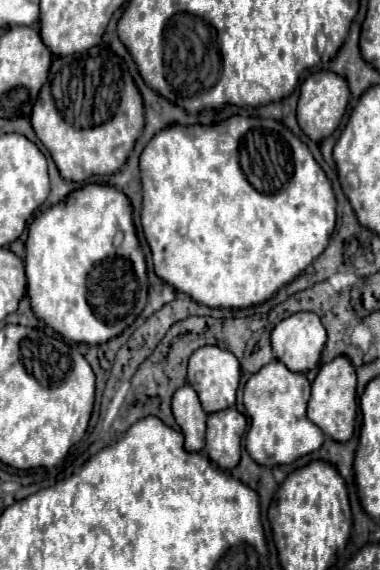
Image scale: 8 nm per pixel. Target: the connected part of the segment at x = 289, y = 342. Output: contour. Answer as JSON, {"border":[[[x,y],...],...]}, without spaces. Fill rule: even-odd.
{"border":[[[312,312],[292,314],[272,332],[272,348],[276,360],[292,372],[308,372],[320,362],[326,344],[322,320]]]}

